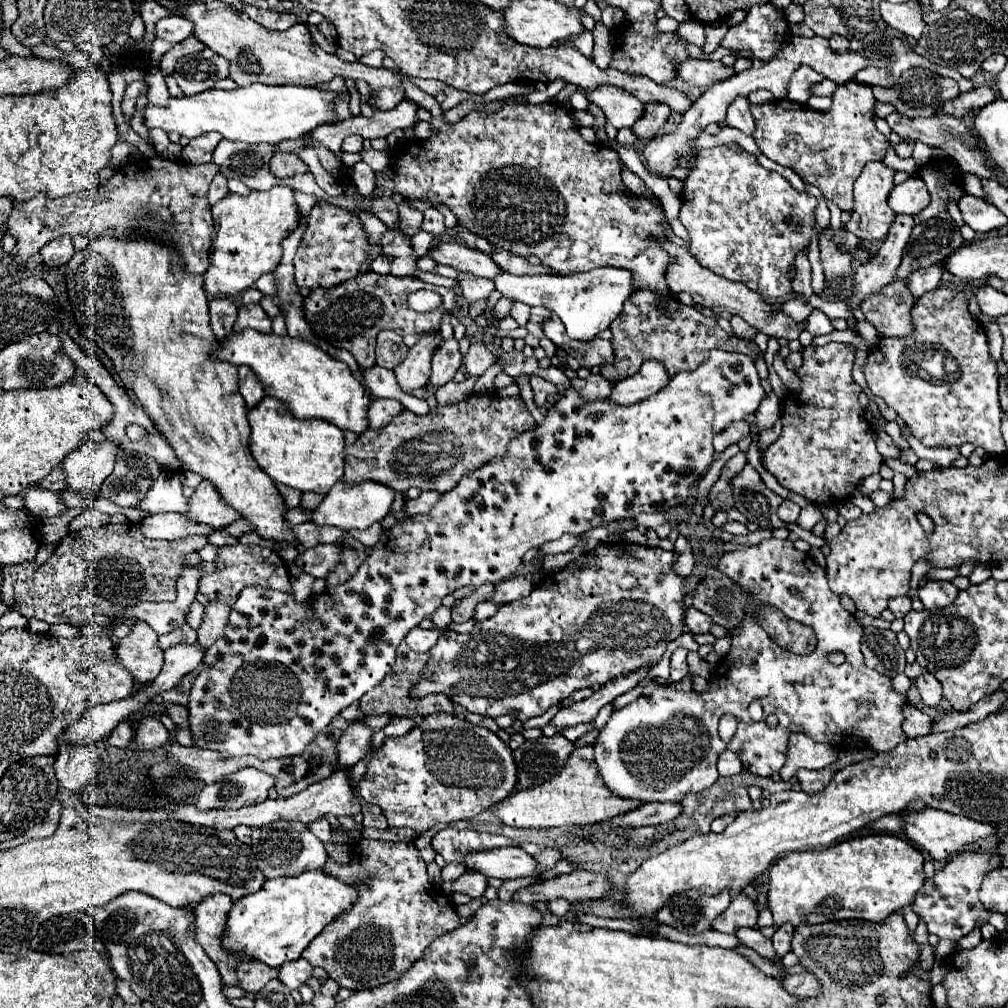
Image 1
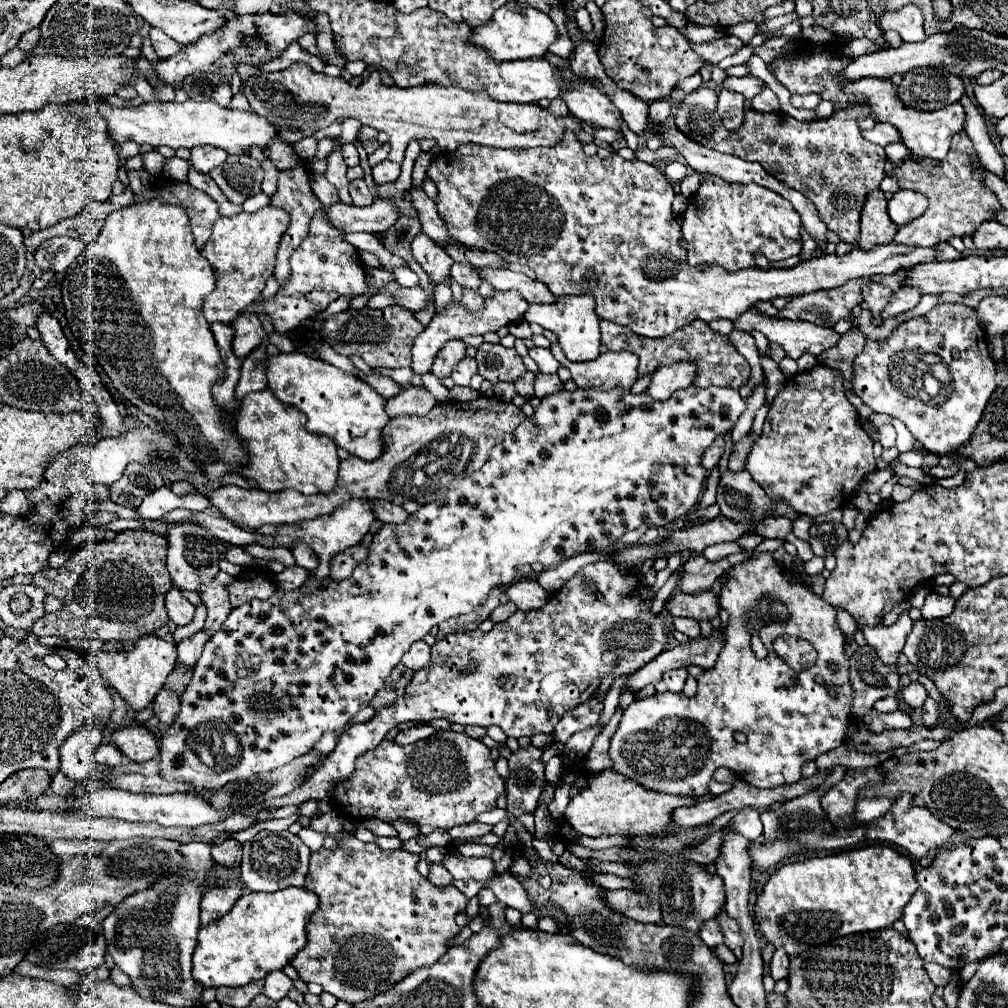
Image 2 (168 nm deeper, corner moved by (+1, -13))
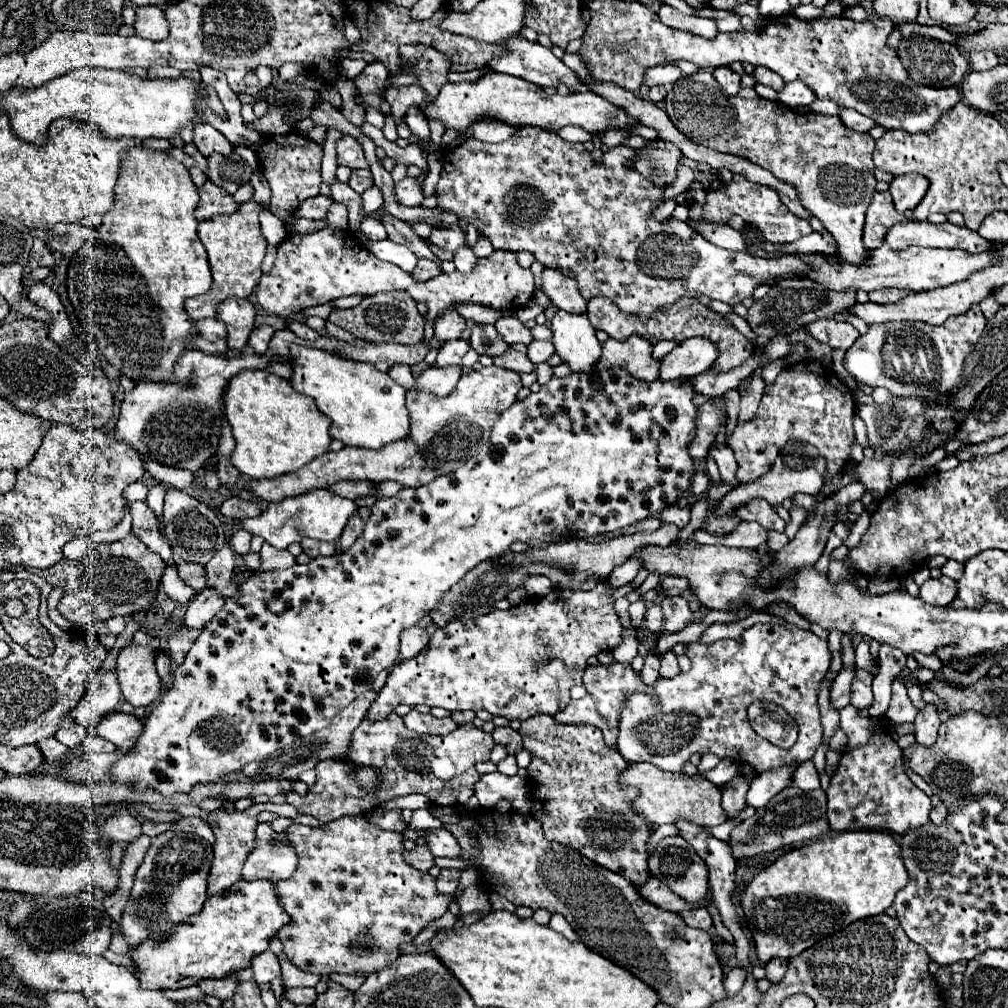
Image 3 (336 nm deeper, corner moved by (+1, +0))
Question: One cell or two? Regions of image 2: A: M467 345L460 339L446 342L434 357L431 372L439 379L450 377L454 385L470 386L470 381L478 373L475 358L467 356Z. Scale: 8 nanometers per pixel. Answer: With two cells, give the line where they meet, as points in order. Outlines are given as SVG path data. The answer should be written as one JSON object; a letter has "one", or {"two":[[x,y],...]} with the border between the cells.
{"A":{"two":[[466,356],[453,366],[450,370],[450,376]]}}

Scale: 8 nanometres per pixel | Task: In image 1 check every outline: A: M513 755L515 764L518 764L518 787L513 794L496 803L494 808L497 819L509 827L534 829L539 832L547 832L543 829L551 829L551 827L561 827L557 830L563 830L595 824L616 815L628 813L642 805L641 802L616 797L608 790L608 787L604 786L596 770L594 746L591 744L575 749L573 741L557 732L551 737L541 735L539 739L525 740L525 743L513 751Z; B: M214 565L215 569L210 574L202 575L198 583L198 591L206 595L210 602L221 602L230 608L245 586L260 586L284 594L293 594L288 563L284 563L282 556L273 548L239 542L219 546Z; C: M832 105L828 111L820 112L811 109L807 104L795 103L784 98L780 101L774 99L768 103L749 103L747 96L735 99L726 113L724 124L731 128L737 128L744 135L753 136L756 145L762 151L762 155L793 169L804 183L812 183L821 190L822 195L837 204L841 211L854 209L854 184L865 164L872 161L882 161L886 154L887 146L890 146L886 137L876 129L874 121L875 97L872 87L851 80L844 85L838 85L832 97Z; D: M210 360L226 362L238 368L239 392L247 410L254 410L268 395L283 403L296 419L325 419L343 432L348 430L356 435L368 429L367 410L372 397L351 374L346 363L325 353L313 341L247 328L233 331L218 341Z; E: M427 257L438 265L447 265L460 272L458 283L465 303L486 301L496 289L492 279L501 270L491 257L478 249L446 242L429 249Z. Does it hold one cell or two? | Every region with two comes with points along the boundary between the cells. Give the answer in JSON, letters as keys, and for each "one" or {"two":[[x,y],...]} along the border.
{"A":{"two":[[575,749],[569,755],[566,764],[552,777],[533,786],[516,790]]},"B":"one","C":{"two":[[751,104],[749,109],[754,119],[752,135]]},"D":{"two":[[237,367],[245,365],[255,375],[265,394]]},"E":{"two":[[460,272],[469,272],[491,280]]}}

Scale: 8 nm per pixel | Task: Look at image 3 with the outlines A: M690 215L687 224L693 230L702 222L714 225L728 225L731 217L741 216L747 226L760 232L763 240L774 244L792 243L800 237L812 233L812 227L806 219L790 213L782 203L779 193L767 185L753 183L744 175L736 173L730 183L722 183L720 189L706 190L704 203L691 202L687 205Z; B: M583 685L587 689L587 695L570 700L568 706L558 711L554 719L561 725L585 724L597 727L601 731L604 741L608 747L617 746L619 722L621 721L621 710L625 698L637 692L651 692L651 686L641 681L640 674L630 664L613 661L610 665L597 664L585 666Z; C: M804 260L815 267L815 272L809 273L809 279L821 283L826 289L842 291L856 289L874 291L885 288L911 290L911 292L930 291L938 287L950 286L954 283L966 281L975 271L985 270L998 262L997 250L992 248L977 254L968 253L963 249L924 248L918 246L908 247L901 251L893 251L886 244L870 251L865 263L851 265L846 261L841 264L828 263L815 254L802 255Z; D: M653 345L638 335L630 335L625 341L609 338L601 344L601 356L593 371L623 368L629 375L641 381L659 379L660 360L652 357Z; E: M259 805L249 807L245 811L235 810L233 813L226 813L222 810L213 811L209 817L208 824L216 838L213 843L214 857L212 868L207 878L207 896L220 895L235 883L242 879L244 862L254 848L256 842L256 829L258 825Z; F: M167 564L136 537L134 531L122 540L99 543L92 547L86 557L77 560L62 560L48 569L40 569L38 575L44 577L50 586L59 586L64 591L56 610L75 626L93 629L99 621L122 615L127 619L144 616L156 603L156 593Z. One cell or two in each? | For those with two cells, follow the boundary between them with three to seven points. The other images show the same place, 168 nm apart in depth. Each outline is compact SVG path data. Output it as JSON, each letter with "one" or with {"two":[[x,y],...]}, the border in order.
{"A":"one","B":"one","C":"one","D":"one","E":"one","F":"one"}

